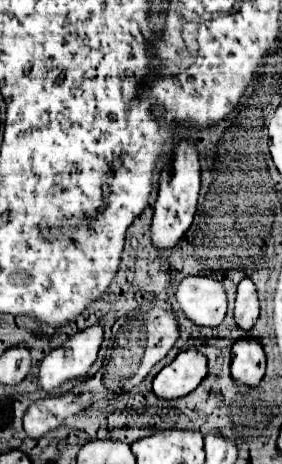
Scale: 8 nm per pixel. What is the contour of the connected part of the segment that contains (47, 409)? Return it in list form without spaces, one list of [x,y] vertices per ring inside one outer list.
[[[71,392],[39,398],[29,404],[23,416],[23,428],[31,438],[41,438],[43,434],[55,430],[67,416],[79,412],[81,408],[83,406],[73,406]]]

